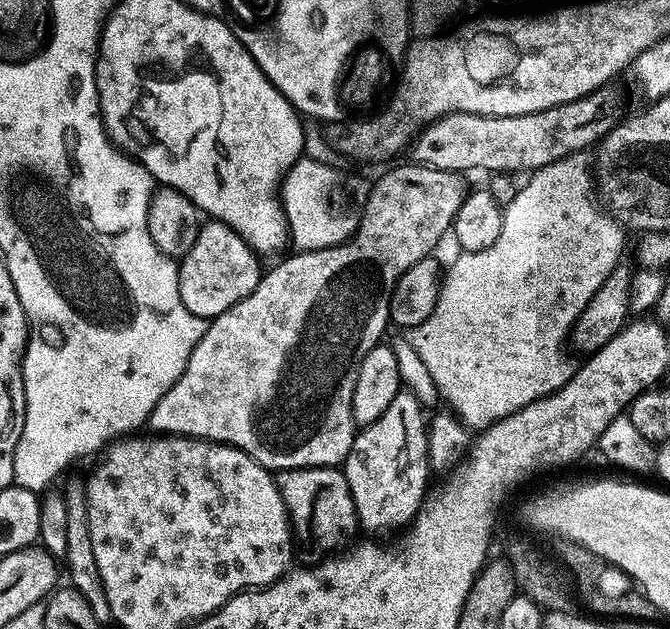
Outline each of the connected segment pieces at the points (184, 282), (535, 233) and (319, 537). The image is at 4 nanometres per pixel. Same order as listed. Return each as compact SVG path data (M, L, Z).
M208 222L201 227L194 246L179 261L180 297L190 314L211 318L230 310L256 287L262 275L257 253L233 228L219 222Z
M580 155L563 156L558 162L550 162L550 166L535 169L534 177L536 176L540 184L528 184L525 188L524 185L517 187L515 198L504 208L502 234L498 234L498 242L494 242L494 246L486 246L486 250L461 251L460 257L449 268L447 265L443 273L438 302L430 318L426 318L426 322L422 322L417 328L407 333L417 358L424 363L424 368L428 371L429 378L436 383L437 390L448 399L451 411L460 417L464 427L469 430L487 430L499 420L504 420L515 412L521 412L528 404L533 404L541 398L547 398L556 393L559 388L564 387L566 383L564 367L568 364L568 356L564 353L564 343L566 345L569 343L572 327L576 325L576 319L586 310L590 298L594 298L594 294L604 285L612 269L621 263L623 256L620 255L624 252L625 229L611 211L602 207L597 189L594 187L593 165L591 168L587 158Z
M290 468L275 477L280 488L282 502L288 511L288 518L297 541L316 552L332 554L335 548L343 546L346 530L356 524L356 507L350 494L343 471L330 468Z

